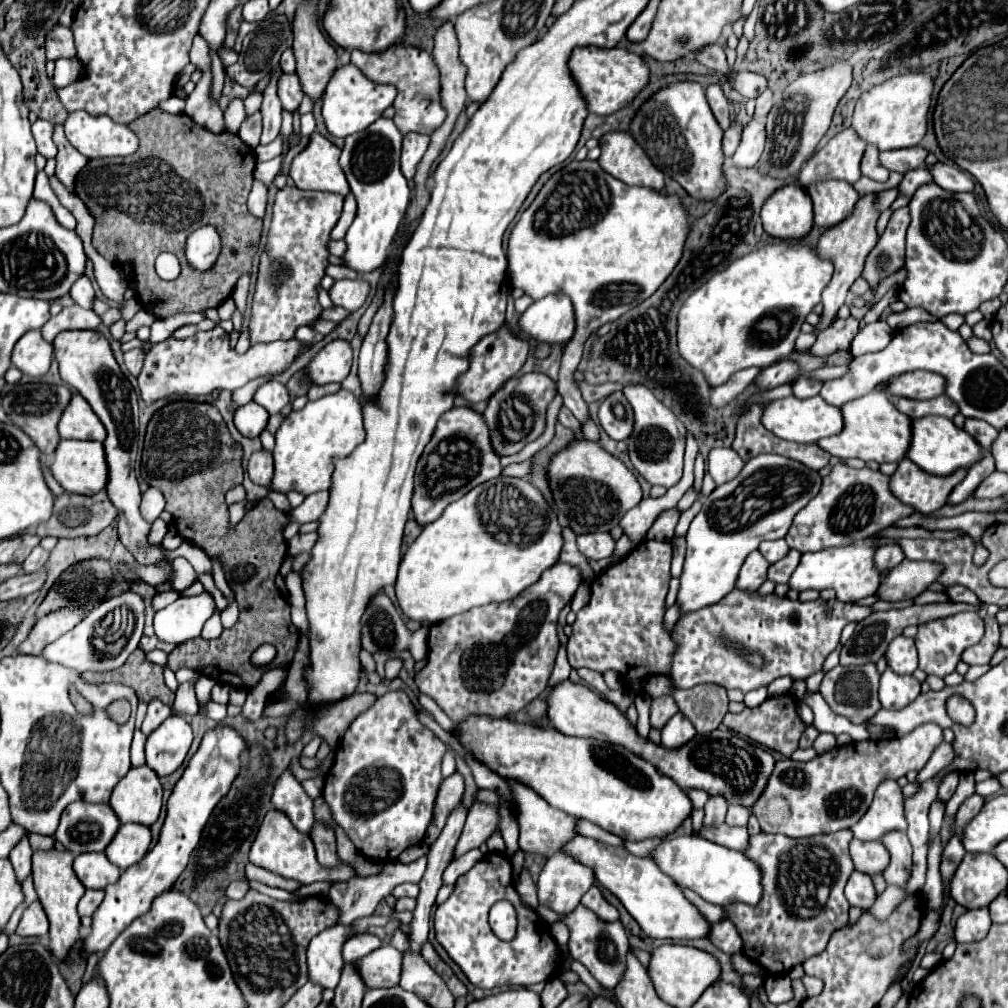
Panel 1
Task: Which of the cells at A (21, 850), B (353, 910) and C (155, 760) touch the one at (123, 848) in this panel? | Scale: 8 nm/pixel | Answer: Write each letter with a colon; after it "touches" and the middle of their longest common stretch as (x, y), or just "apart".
A: apart
B: apart
C: apart

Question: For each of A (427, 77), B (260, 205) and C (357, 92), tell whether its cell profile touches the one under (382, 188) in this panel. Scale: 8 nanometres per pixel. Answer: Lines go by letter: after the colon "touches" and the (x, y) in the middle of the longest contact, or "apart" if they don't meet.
A: touches (397, 127)
B: apart
C: touches (365, 128)

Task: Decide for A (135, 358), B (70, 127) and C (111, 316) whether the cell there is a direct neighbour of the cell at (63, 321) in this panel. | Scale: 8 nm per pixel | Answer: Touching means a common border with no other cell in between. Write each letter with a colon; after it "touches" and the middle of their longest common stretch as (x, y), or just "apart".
A: apart
B: apart
C: touches (99, 314)

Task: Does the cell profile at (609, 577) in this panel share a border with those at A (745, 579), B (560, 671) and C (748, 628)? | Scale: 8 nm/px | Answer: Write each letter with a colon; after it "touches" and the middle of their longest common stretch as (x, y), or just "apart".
A: apart
B: touches (568, 659)
C: touches (673, 652)

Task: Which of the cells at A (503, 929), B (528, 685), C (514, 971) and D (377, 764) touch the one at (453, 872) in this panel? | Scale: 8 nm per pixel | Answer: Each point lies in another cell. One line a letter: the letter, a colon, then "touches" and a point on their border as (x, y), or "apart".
A: apart
B: apart
C: touches (468, 869)
D: apart

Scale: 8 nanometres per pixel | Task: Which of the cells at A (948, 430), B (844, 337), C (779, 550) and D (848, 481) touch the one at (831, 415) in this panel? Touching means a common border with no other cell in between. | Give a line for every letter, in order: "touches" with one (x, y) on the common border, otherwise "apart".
A: apart
B: apart
C: apart
D: apart

